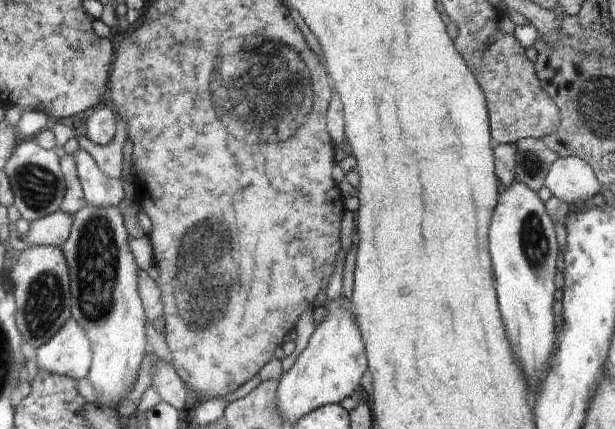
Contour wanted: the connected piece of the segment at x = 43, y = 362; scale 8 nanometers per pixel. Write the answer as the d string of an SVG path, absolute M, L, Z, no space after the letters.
M71 317L45 345L37 348L35 359L39 370L77 380L88 376L92 355L87 332Z

